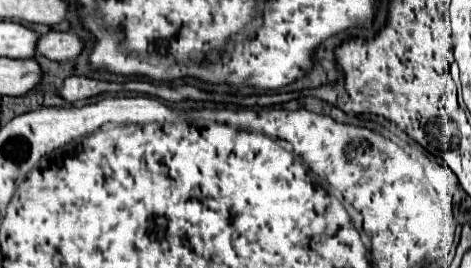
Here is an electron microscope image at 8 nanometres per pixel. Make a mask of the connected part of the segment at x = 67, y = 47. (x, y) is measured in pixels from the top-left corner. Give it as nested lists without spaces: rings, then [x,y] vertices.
[[[52,31],[40,37],[38,53],[46,55],[52,61],[66,61],[76,59],[84,49],[84,41],[74,33],[60,33]]]

